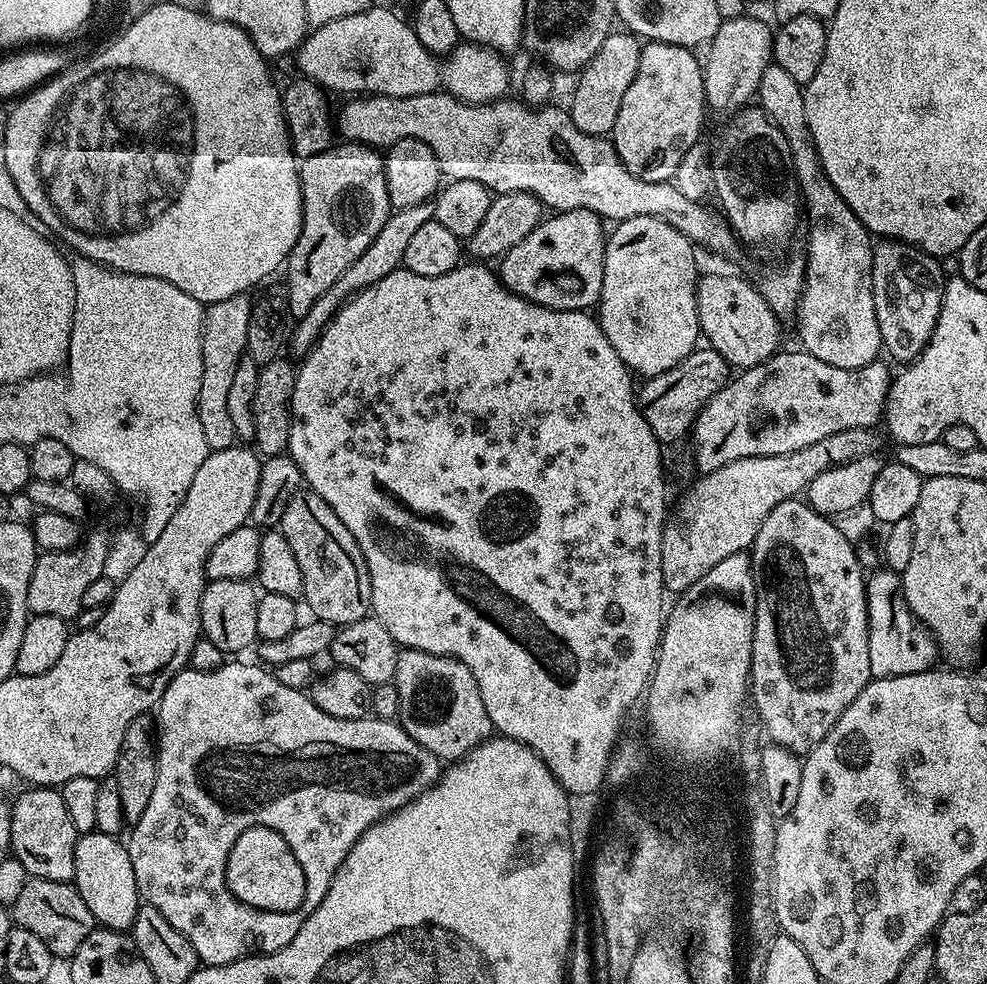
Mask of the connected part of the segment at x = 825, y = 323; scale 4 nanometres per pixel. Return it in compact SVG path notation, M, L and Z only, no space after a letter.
M775 62L762 70L755 99L758 106L782 130L790 146L796 182L800 186L802 212L812 225L808 228L808 256L804 260L804 287L796 305L794 321L800 335L799 347L822 362L839 368L865 368L881 355L874 294L871 293L873 237L850 206L834 190L820 164L810 126L806 122L806 102L802 85L794 82Z

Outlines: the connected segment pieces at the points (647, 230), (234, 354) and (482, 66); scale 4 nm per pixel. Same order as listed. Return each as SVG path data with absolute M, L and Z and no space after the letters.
M635 216L613 228L604 245L600 328L618 350L618 358L637 377L657 376L696 351L702 336L696 309L697 249L662 218Z
M241 294L222 298L222 302L207 305L204 310L204 329L202 330L202 382L198 394L198 418L202 422L202 434L206 434L206 446L217 452L233 447L237 443L234 422L225 412L226 390L230 390L230 378L244 355L248 343L246 330L250 326L252 300Z
M370 6L365 12L350 14L346 18L334 18L334 22L326 22L311 34L313 36L305 38L296 56L299 75L313 80L329 93L417 96L443 90L470 104L491 104L507 93L504 91L508 88L508 68L504 65L505 57L501 53L495 52L493 48L485 48L483 44L461 42L446 58L438 57L426 50L422 42L418 42L418 34L405 17L403 20L398 13L388 8Z

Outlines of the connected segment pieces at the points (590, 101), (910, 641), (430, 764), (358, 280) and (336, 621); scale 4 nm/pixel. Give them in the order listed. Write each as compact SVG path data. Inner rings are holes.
M613 30L598 48L598 54L590 60L585 68L581 68L575 77L576 89L572 92L572 108L570 115L574 126L582 130L582 134L607 137L612 131L614 122L618 122L618 109L622 106L622 97L630 90L630 82L634 82L634 74L638 74L641 41L628 30Z
M876 570L867 577L866 595L868 598L868 649L870 650L870 670L873 677L905 676L906 674L918 674L929 671L932 664L938 660L938 641L908 609L903 599L892 600L892 595L898 592L897 573L882 572Z
M225 662L218 670L194 670L193 668L183 668L175 678L166 686L159 704L154 709L154 735L156 738L156 757L158 758L158 778L154 782L154 794L150 794L150 802L146 805L146 810L142 813L142 818L138 818L136 824L131 825L132 837L127 837L126 847L130 854L130 866L134 866L134 882L140 891L140 899L145 904L154 906L174 930L178 930L194 946L197 961L204 966L215 966L218 964L229 964L235 960L242 960L246 956L257 954L267 954L282 950L298 934L300 929L282 918L268 918L268 932L264 930L264 922L260 916L260 910L254 910L248 900L238 896L236 892L230 892L228 888L224 890L222 884L222 866L224 866L224 856L234 840L234 836L248 824L260 822L260 824L270 824L284 834L288 834L288 840L302 860L306 872L308 872L308 902L306 908L312 912L320 903L322 898L326 898L326 890L330 890L330 882L342 866L346 854L358 842L360 835L370 826L374 826L384 817L392 812L397 812L402 806L406 806L412 800L420 797L425 790L431 788L440 778L442 771L442 761L434 754L430 754L396 720L377 720L375 718L365 718L363 720L347 720L346 718L330 718L318 706L314 706L311 695L307 691L282 686L278 682L275 671L267 667L256 664L232 664Z
M431 203L395 209L388 217L386 226L382 226L382 230L378 230L378 238L374 238L374 242L370 242L370 246L366 246L362 258L354 258L354 262L350 262L350 266L346 266L346 270L342 270L338 282L334 282L334 286L330 286L330 290L323 292L312 303L310 310L306 310L306 314L295 321L296 329L293 332L291 329L290 332L290 348L300 352L299 354L308 353L316 345L320 335L323 334L324 327L336 317L336 311L343 304L347 304L353 294L361 292L363 288L368 288L382 278L386 278L386 274L394 274L400 269L404 262L406 245L410 242L410 237L420 227L426 226L426 222L430 222L433 218L434 208Z
M301 490L286 502L278 531L290 542L294 558L298 558L298 570L302 570L304 587L303 603L308 603L311 615L333 626L353 624L369 615L370 574L366 570L366 558L354 542L354 534L342 526L342 518L330 510L321 496L310 490Z

